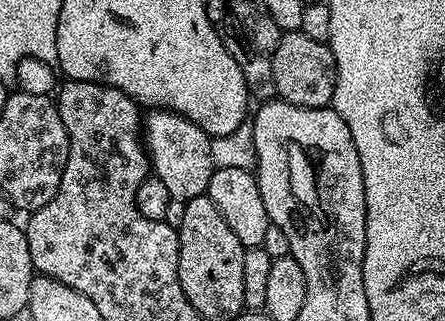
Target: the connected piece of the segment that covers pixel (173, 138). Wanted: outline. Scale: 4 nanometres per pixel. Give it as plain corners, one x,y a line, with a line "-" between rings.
153,111
150,114
143,125
143,140
147,146
152,172
163,179
163,184
174,202
184,203
206,196
215,168
211,159
209,134
177,113

